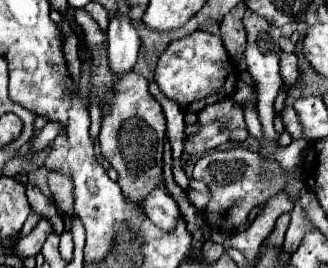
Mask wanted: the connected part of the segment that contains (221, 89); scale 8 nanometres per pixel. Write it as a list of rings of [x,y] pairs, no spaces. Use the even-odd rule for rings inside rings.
[[[193,31],[183,39],[175,39],[159,55],[155,67],[155,81],[159,89],[179,103],[181,111],[199,113],[211,103],[217,103],[235,93],[235,67],[225,53],[221,39],[203,31]]]

